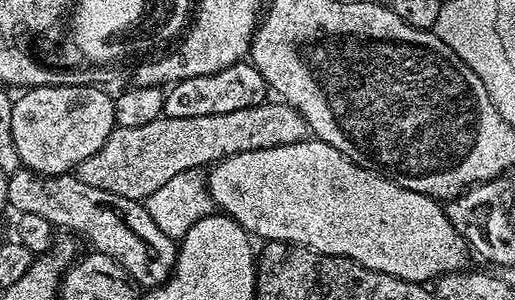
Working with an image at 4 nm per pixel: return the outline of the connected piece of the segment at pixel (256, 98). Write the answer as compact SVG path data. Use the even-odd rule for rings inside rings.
M240 61L201 77L181 79L166 88L163 115L166 117L209 117L213 113L233 113L233 109L249 109L268 98L269 88L261 73L249 61Z

